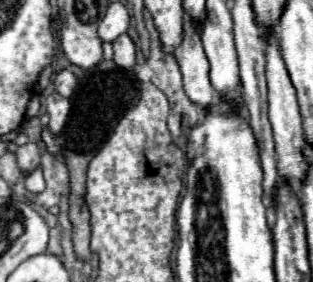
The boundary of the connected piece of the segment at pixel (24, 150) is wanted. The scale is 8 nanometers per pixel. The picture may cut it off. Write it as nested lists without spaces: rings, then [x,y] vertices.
[[[28,142],[28,144],[20,146],[18,152],[16,152],[16,158],[18,158],[18,166],[22,168],[22,172],[30,174],[40,164],[40,148],[38,148],[38,144]]]

